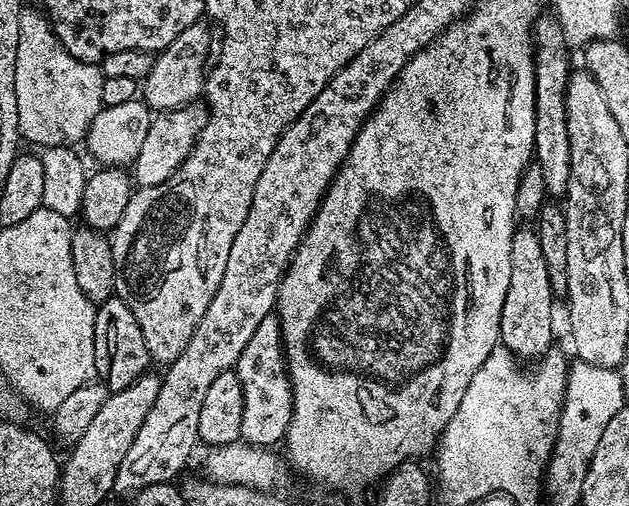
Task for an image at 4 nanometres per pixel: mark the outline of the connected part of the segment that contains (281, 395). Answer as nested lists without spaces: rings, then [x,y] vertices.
[[[269,317],[254,329],[242,357],[235,368],[242,392],[240,412],[240,437],[253,447],[272,449],[283,440],[292,416],[292,383],[288,380],[288,365],[284,358],[284,340],[280,337],[280,325]]]

